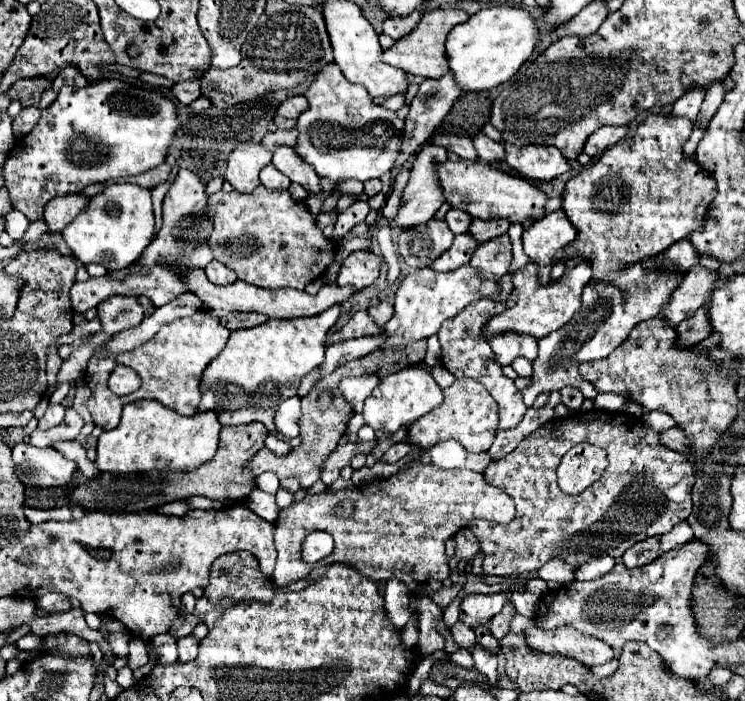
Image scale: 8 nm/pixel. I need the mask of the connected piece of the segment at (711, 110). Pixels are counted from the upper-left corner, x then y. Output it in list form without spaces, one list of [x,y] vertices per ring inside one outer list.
[[[715,80],[715,82],[707,88],[707,92],[705,92],[705,100],[703,100],[703,106],[701,106],[701,112],[699,112],[697,122],[695,122],[695,128],[693,128],[693,134],[691,134],[691,138],[689,138],[689,140],[685,142],[685,146],[683,146],[687,156],[693,156],[693,154],[695,154],[697,142],[701,140],[703,130],[709,126],[711,118],[713,118],[715,112],[719,110],[725,92],[727,92],[727,90],[725,90],[725,86],[723,86],[721,80]]]

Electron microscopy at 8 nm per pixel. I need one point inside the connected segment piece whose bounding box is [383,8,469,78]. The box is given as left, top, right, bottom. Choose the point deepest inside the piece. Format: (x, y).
(422, 52)

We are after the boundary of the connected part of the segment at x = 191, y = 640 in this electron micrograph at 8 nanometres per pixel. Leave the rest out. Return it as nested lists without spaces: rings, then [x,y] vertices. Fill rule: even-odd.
[[[187,634],[187,636],[177,640],[177,646],[179,646],[179,660],[181,662],[189,662],[189,660],[193,660],[197,656],[199,640],[193,634]]]

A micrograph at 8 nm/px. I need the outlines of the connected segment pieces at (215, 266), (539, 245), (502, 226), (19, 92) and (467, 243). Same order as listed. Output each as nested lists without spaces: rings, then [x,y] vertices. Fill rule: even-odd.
[[[213,260],[213,262],[205,268],[205,274],[207,274],[209,282],[213,282],[213,284],[217,284],[217,286],[227,286],[227,284],[233,284],[233,282],[237,280],[237,274],[235,274],[231,268],[227,268],[225,264],[217,262],[217,260]]]
[[[563,210],[551,212],[541,220],[535,220],[523,232],[523,250],[525,254],[539,264],[541,282],[551,282],[551,268],[555,252],[561,246],[567,246],[575,238],[575,228]]]
[[[473,220],[469,226],[469,234],[475,236],[477,242],[485,242],[489,238],[495,238],[503,232],[507,232],[509,222],[507,220]]]
[[[37,76],[33,80],[17,80],[17,84],[13,84],[13,88],[9,88],[7,96],[11,100],[19,100],[23,108],[29,106],[37,106],[41,100],[41,94],[51,86],[51,80],[45,76]]]
[[[459,234],[455,236],[453,240],[453,246],[443,252],[433,264],[431,268],[437,270],[437,272],[451,272],[451,270],[457,270],[459,266],[467,264],[471,260],[471,254],[473,250],[477,248],[477,242],[473,240],[473,236],[469,234]]]

